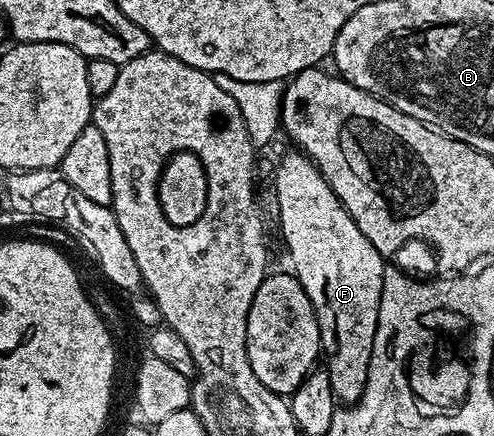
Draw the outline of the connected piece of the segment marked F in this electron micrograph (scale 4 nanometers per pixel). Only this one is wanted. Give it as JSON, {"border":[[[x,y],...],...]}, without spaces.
{"border":[[[299,150],[282,157],[276,168],[276,204],[280,207],[280,232],[292,259],[291,271],[306,290],[318,318],[332,392],[341,405],[351,406],[364,393],[370,370],[385,257],[370,246],[370,238],[358,230],[326,178]]]}

